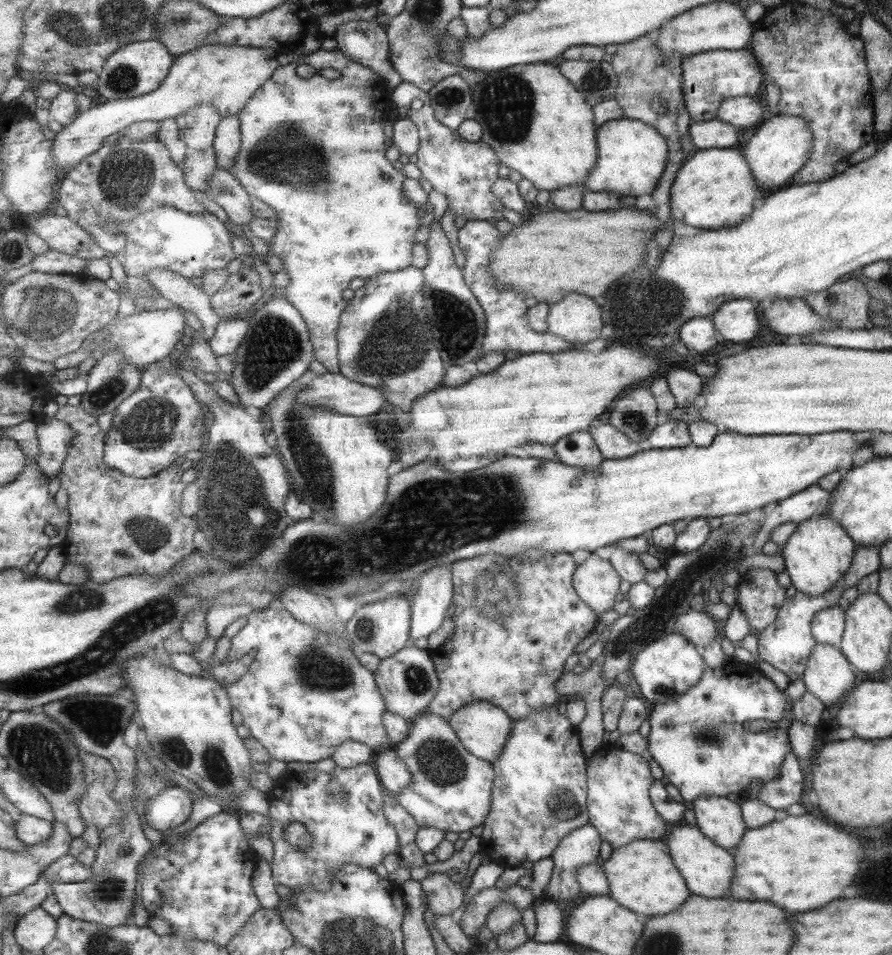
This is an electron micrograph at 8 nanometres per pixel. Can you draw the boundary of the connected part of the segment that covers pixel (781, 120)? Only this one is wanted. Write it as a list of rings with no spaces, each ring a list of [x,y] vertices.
[[[782,114],[772,115],[756,128],[756,134],[752,134],[742,152],[760,190],[770,190],[791,183],[792,176],[804,166],[812,153],[813,137],[809,130],[808,124],[800,116]]]

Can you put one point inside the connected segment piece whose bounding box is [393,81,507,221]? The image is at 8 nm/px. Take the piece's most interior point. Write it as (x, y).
(464, 171)

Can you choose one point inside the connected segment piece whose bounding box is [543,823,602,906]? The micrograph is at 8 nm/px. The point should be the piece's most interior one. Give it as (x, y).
(582, 847)

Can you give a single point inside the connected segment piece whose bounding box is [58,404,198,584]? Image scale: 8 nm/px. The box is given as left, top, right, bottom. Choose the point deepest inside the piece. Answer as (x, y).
(121, 526)

